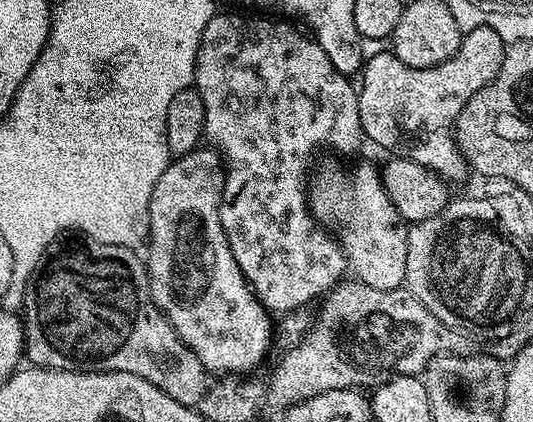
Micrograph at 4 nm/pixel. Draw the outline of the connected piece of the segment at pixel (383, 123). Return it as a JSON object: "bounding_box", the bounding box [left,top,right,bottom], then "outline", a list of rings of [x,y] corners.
{"bounding_box":[357,26,507,184],"outline":[[[480,26],[464,31],[455,56],[431,68],[411,68],[392,52],[370,53],[361,67],[359,82],[362,83],[357,95],[362,135],[385,150],[401,146],[400,153],[404,157],[414,158],[450,184],[470,177],[469,164],[455,145],[453,124],[467,100],[495,80],[506,49],[507,44],[499,32]]]}

